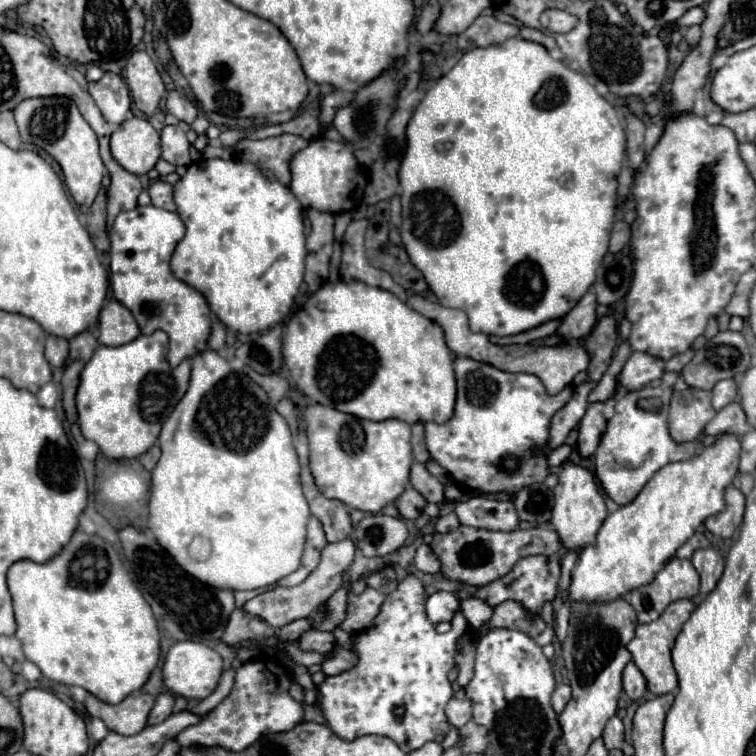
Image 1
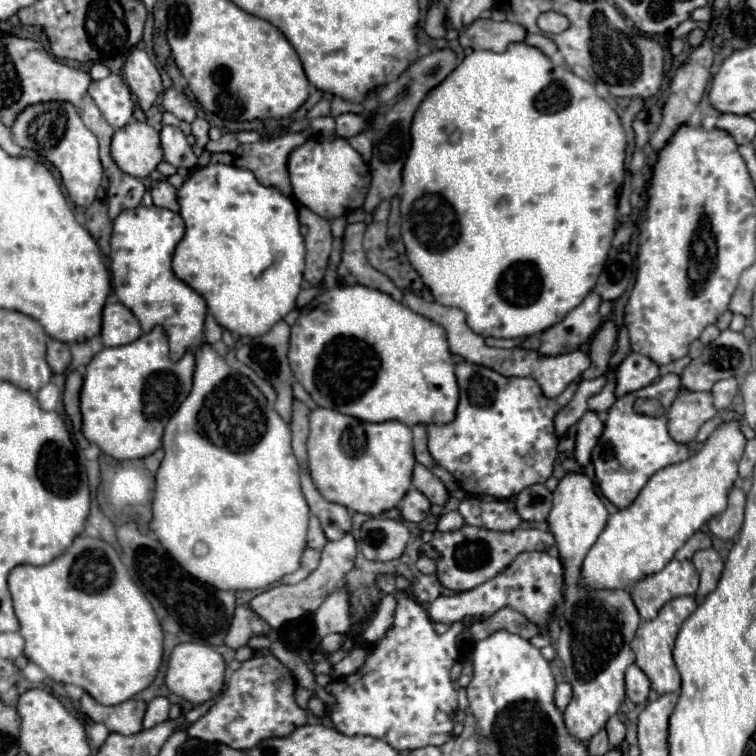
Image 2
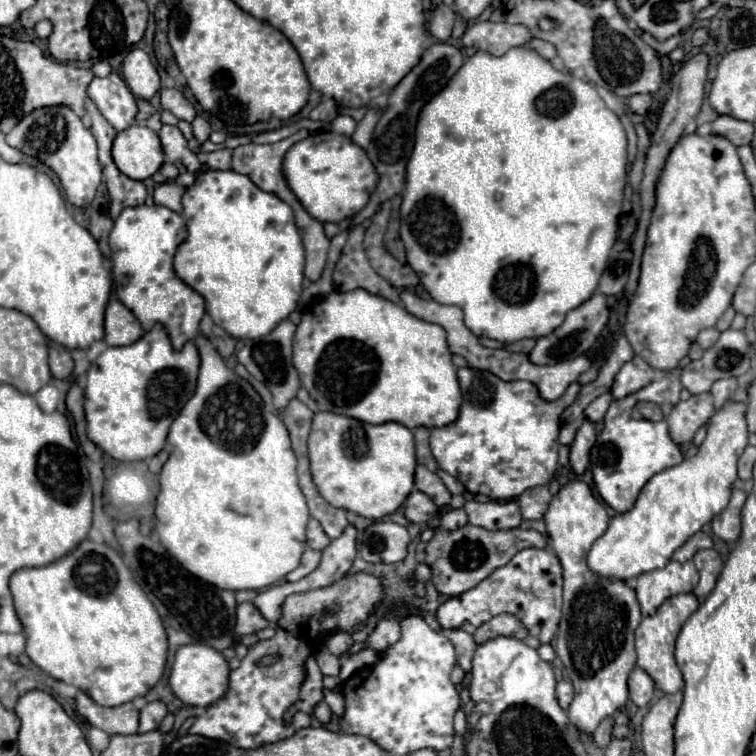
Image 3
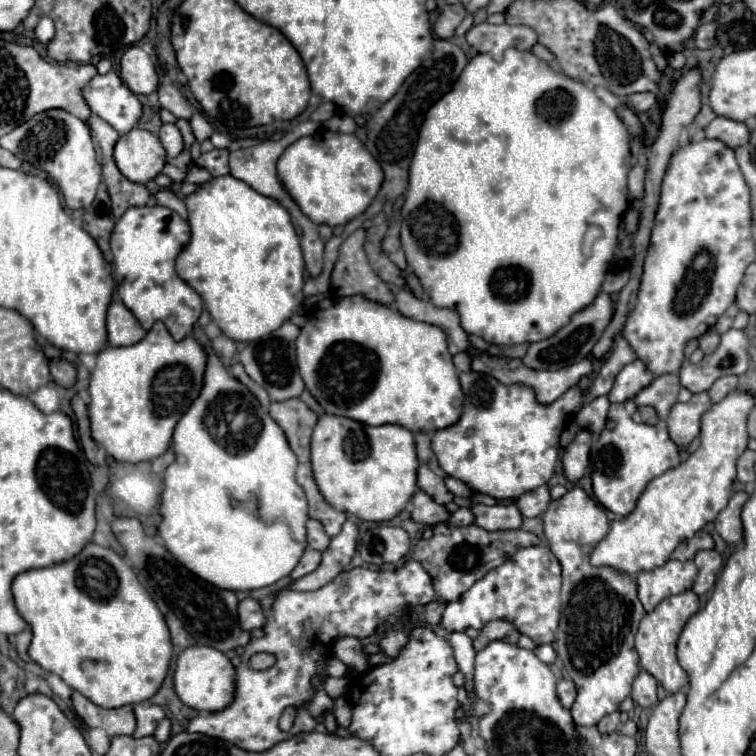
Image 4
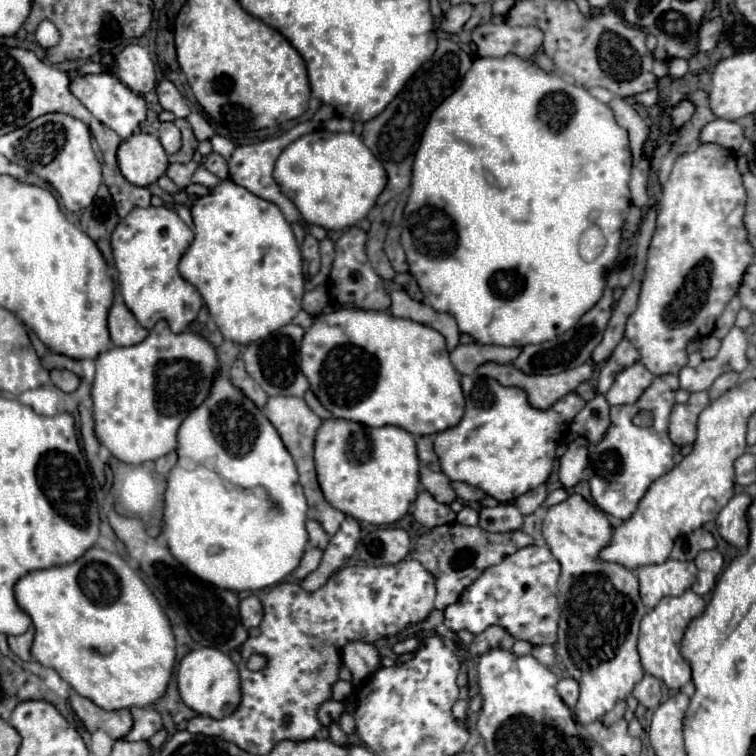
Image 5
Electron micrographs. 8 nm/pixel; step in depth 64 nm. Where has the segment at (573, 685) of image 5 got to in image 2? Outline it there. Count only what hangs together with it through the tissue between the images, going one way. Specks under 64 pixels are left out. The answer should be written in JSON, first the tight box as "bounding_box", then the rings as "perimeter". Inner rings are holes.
{"bounding_box":[554,682,572,710],"perimeter":[[[560,682],[560,684],[556,686],[556,694],[554,694],[556,706],[558,706],[560,710],[566,710],[570,698],[572,698],[572,686],[570,686],[568,682]]]}

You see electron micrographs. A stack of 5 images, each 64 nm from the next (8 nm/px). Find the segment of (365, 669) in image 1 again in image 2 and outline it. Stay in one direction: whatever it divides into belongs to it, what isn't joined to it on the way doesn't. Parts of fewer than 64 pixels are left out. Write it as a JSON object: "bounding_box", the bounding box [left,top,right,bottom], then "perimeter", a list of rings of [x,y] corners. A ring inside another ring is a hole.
{"bounding_box":[328,594,464,752],"perimeter":[[[398,594],[396,598],[396,624],[392,630],[386,632],[386,636],[378,644],[368,648],[368,660],[364,662],[364,666],[358,672],[328,684],[328,692],[336,696],[336,704],[330,708],[330,718],[338,732],[346,736],[374,736],[384,740],[398,752],[408,752],[422,746],[442,746],[452,738],[454,710],[458,708],[458,692],[452,686],[450,668],[460,656],[458,634],[464,632],[464,626],[452,624],[446,634],[438,634],[430,624],[424,606],[420,606],[408,594]]]}

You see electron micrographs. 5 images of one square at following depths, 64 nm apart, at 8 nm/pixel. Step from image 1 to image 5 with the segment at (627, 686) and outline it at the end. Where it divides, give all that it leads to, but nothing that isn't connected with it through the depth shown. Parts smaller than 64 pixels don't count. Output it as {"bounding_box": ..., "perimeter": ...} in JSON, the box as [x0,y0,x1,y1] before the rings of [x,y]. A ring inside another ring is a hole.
{"bounding_box":[634,674,662,708],"perimeter":[[[644,674],[644,678],[636,684],[634,688],[634,696],[638,698],[638,702],[646,708],[658,708],[660,702],[662,702],[662,690],[660,690],[662,682],[650,674]]]}

